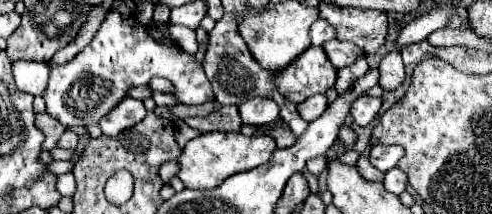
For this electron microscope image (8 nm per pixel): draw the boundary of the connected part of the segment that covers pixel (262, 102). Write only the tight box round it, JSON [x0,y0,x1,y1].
[240,97,280,125]

